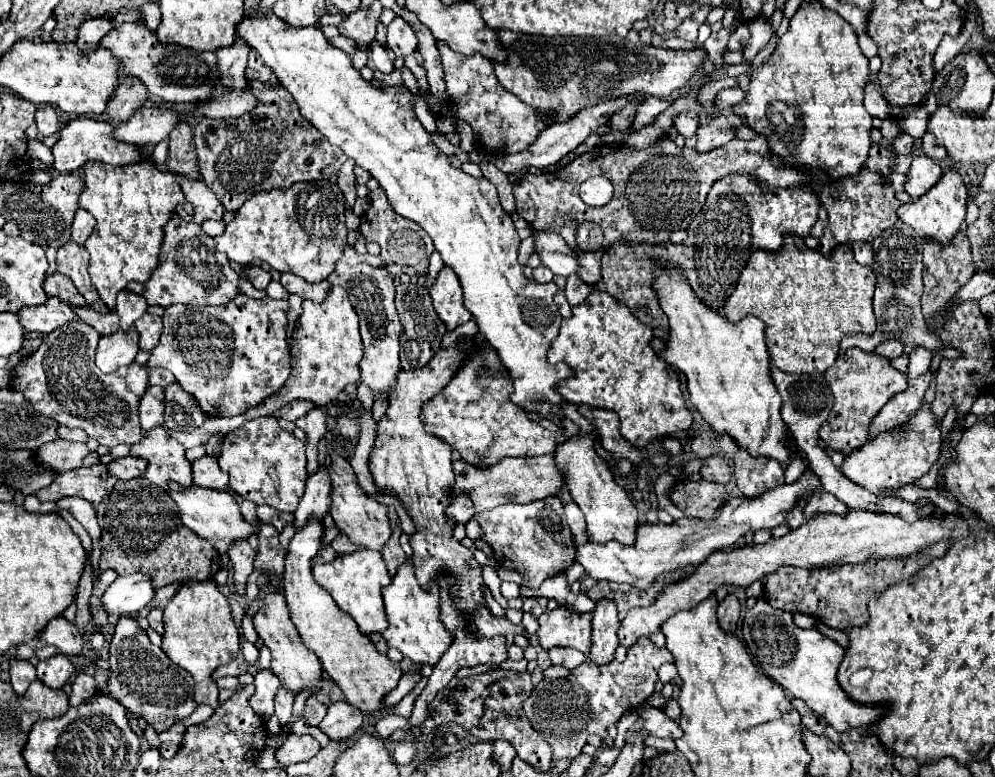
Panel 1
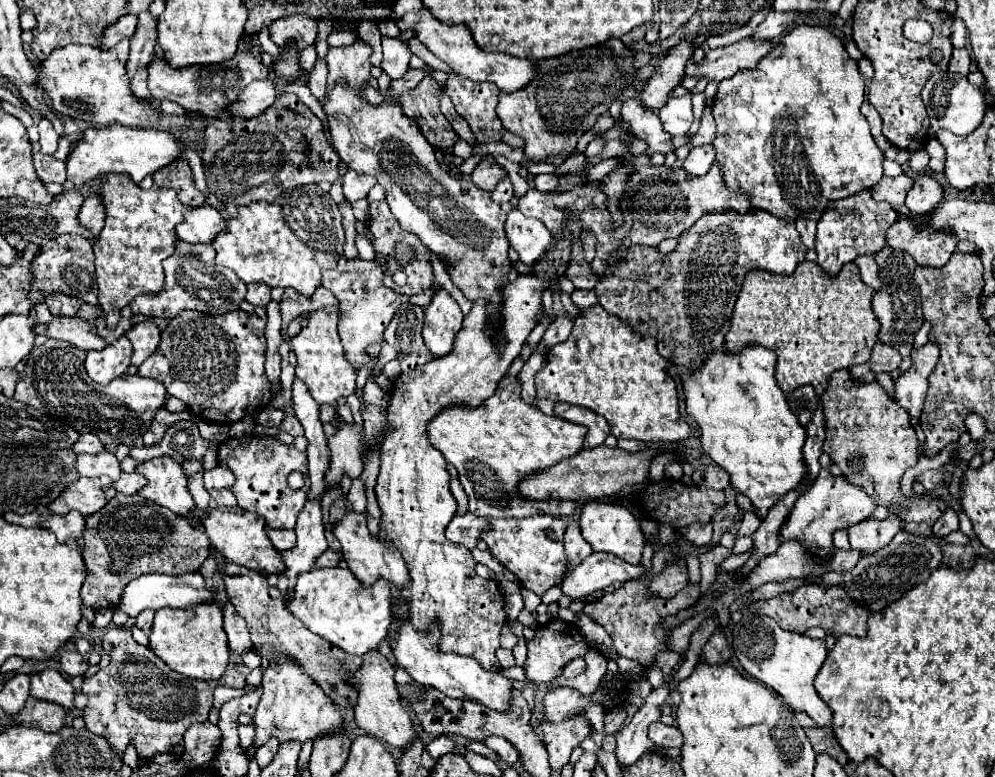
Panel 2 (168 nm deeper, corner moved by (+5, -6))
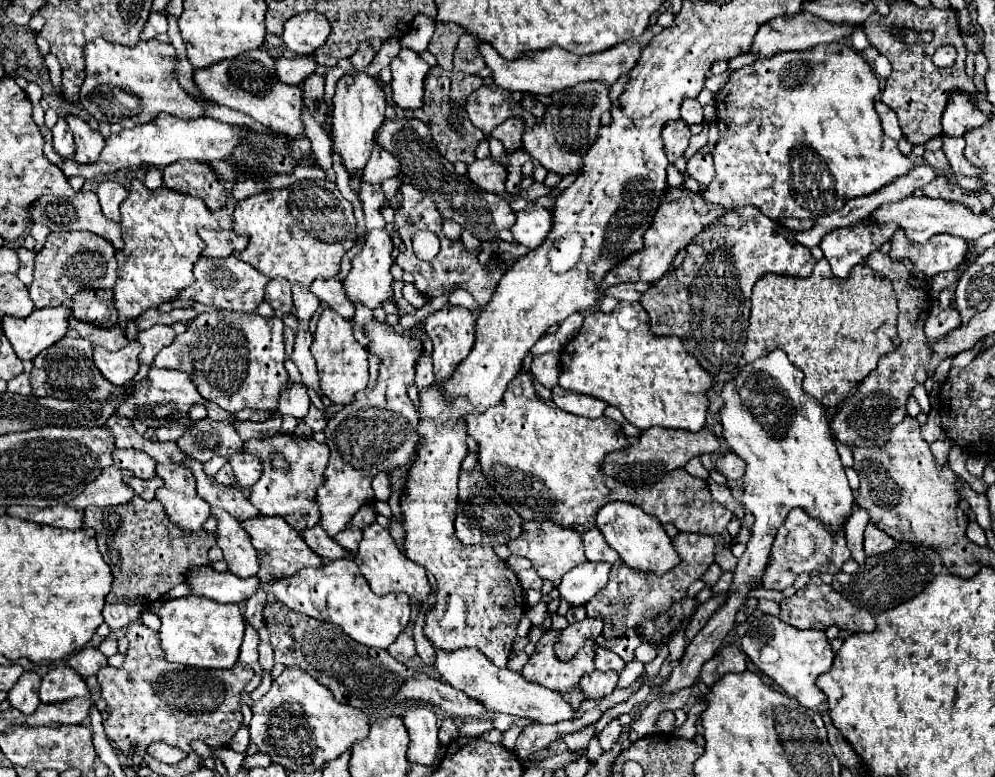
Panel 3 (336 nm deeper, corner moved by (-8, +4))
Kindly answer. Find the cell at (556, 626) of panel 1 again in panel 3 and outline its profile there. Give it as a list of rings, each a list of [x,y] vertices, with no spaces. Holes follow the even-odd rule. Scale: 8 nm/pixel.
[[[546,630],[540,642],[536,642],[536,650],[526,662],[522,676],[528,682],[540,684],[544,688],[556,692],[572,692],[578,688],[578,682],[584,674],[594,672],[594,642],[586,642],[572,660],[560,662],[554,656],[554,640],[560,636],[556,630]]]

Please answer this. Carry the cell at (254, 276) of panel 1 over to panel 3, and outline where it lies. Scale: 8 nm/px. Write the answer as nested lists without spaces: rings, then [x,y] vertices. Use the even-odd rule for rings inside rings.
[[[274,278],[266,286],[266,302],[274,308],[280,310],[282,314],[290,314],[292,310],[292,290],[290,284],[284,278]]]

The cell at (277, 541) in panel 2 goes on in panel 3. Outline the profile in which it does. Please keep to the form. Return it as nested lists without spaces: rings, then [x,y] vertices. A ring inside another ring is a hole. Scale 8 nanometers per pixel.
[[[316,526],[316,528],[308,528],[302,538],[306,540],[306,544],[316,552],[320,554],[322,558],[328,558],[328,560],[338,560],[338,558],[348,558],[348,552],[342,550],[342,546],[336,544],[336,540],[332,540],[328,536],[328,532],[322,530],[322,526]]]

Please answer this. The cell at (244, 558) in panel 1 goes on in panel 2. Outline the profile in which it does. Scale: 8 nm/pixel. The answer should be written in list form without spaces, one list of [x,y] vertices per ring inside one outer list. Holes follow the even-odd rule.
[[[231,600],[225,602],[223,616],[225,616],[225,632],[227,632],[227,638],[229,638],[229,648],[231,648],[231,652],[245,654],[245,652],[251,648],[249,632],[247,632],[247,626],[245,626],[245,622],[241,620],[241,616],[237,614],[237,610],[235,610],[235,606],[233,606]]]

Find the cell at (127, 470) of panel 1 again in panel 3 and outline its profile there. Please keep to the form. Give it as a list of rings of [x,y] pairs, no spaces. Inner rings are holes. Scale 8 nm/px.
[[[154,476],[154,478],[150,478],[150,480],[142,480],[142,478],[130,478],[128,480],[128,484],[130,484],[130,488],[134,488],[134,492],[138,494],[138,496],[142,496],[144,500],[154,500],[154,492],[162,486],[162,480],[158,478],[158,476]]]

